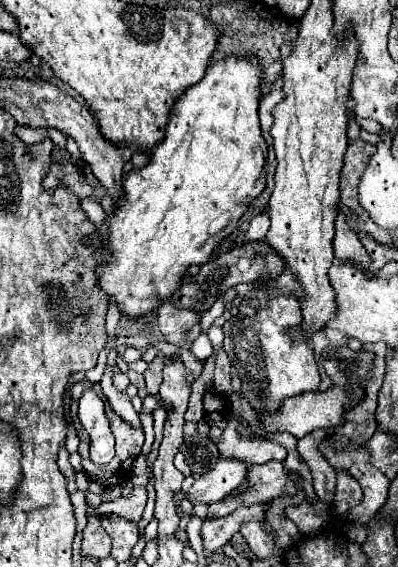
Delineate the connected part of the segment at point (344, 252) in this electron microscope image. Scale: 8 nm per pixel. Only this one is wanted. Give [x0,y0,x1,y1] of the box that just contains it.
[334,209,370,267]

